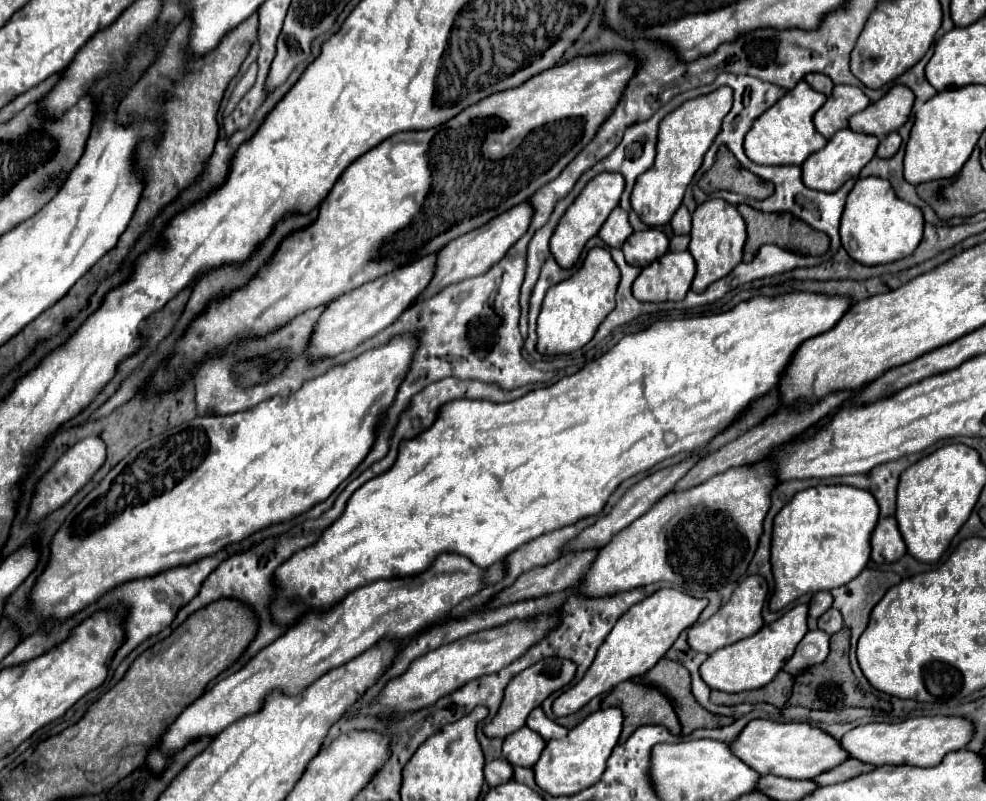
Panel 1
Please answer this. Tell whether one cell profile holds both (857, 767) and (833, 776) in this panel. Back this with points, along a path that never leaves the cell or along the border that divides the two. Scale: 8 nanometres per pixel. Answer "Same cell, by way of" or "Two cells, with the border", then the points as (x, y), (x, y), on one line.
Same cell, by way of (845, 770)

